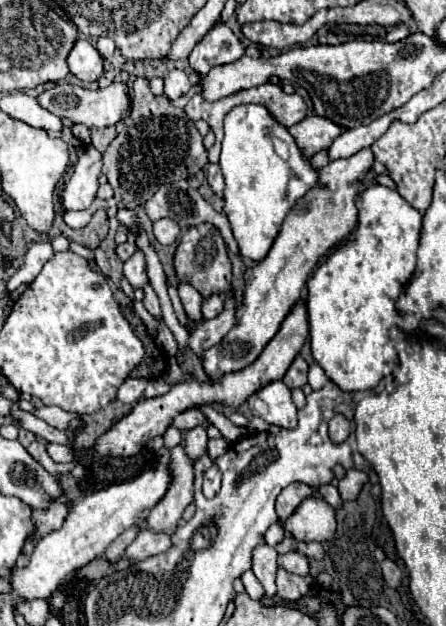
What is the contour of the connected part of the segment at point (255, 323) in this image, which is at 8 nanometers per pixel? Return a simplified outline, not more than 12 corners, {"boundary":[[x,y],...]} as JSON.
{"boundary":[[364,148],[330,162],[244,272],[210,378],[260,356],[314,266],[356,228]]}

